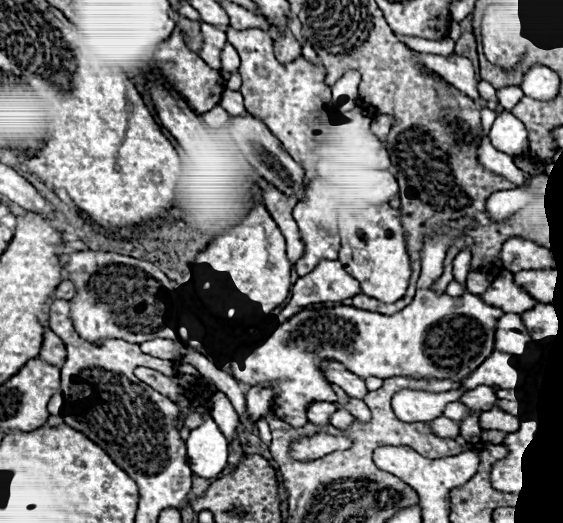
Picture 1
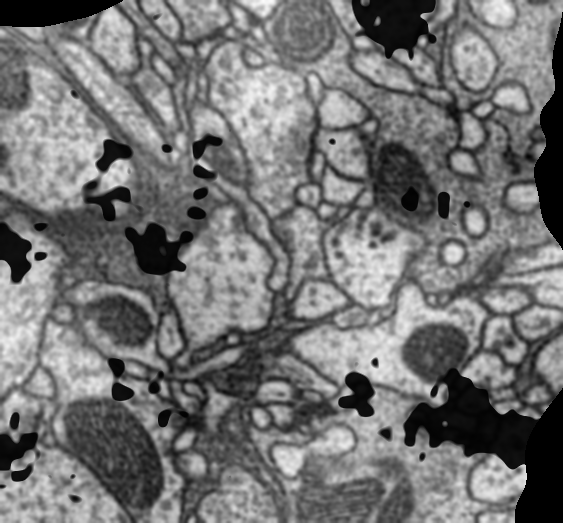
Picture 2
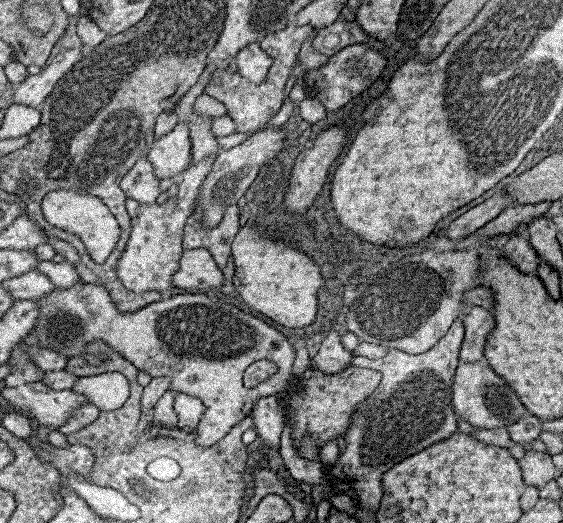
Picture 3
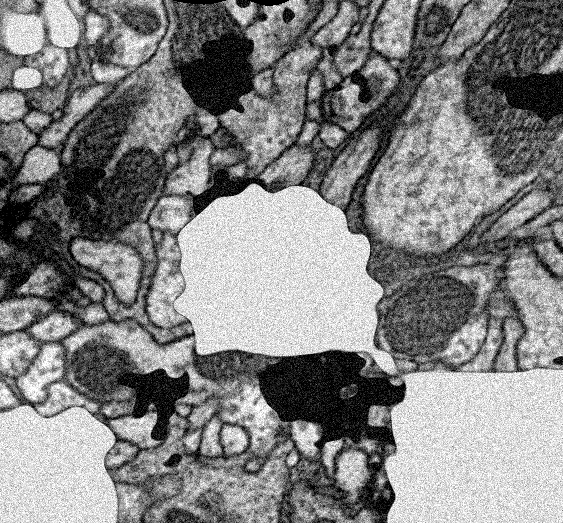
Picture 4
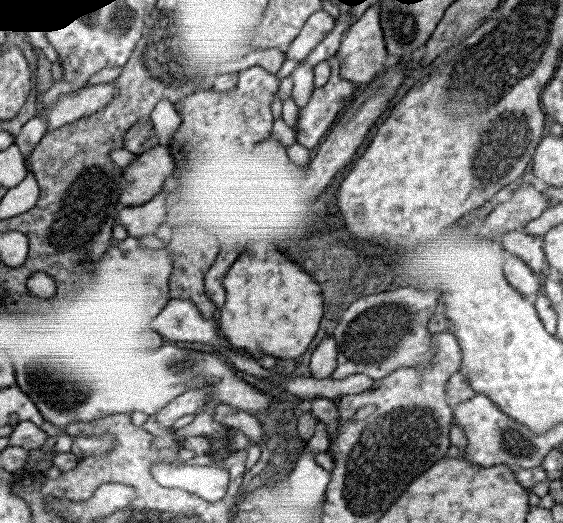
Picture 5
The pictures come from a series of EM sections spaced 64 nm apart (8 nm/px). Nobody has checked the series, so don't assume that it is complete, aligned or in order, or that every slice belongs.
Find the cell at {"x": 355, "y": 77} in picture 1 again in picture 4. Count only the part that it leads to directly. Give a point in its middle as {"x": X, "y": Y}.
{"x": 206, "y": 123}

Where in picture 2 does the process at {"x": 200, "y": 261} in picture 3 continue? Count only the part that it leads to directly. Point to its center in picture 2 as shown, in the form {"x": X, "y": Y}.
{"x": 317, "y": 298}

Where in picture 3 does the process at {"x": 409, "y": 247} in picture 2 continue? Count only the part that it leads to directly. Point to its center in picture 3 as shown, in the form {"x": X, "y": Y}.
{"x": 150, "y": 258}

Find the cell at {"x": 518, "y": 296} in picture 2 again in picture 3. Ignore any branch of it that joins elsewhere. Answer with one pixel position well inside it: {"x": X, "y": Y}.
{"x": 33, "y": 284}

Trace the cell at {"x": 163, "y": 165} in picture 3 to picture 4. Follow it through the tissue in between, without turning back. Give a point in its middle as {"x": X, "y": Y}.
{"x": 190, "y": 178}

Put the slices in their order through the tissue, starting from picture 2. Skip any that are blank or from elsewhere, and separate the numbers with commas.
2, 5, 1, 4, 3

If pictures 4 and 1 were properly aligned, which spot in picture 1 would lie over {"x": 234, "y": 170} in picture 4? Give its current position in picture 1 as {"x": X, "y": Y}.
{"x": 315, "y": 148}

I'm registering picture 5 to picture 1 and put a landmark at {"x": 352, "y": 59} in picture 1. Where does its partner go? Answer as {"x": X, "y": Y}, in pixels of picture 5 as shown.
{"x": 160, "y": 97}

